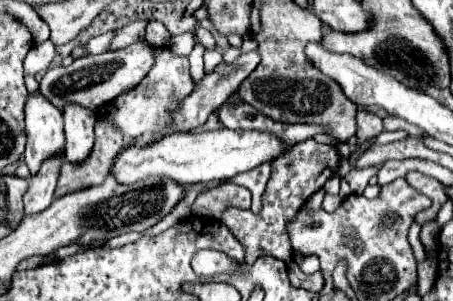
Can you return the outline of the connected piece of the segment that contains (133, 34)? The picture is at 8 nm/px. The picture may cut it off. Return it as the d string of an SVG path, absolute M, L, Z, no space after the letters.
M136 20L136 22L130 22L128 26L116 30L116 38L112 42L112 48L124 48L124 46L130 46L138 40L144 38L144 30L146 30L146 24L148 20Z

